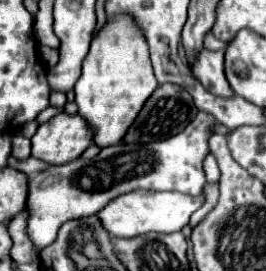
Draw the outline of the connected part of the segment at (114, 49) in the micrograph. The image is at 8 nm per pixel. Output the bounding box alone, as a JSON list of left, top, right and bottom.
[75,16,159,148]

